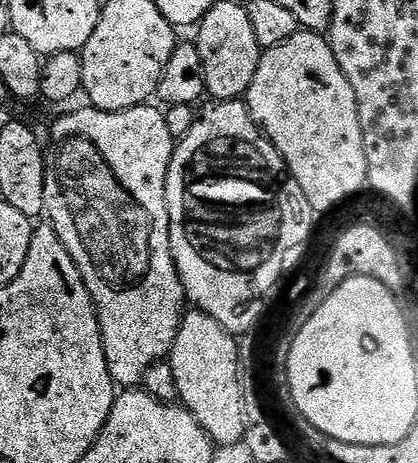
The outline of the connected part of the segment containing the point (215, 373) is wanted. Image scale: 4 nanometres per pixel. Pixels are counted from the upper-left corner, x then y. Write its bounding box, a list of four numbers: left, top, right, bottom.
[167,311,245,445]

